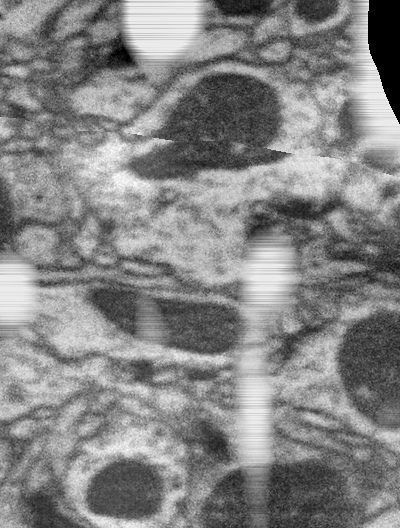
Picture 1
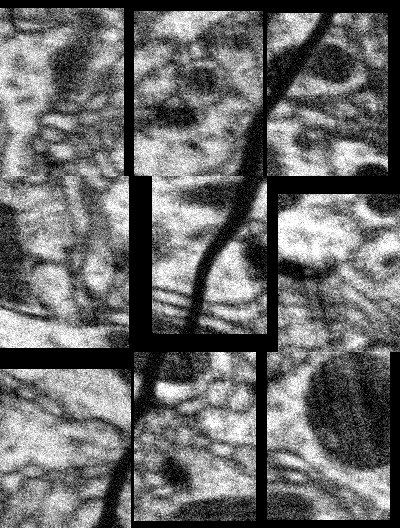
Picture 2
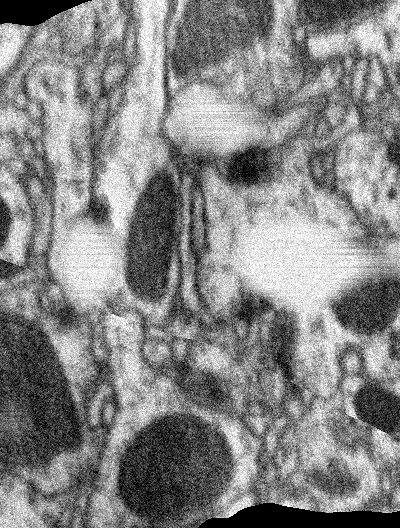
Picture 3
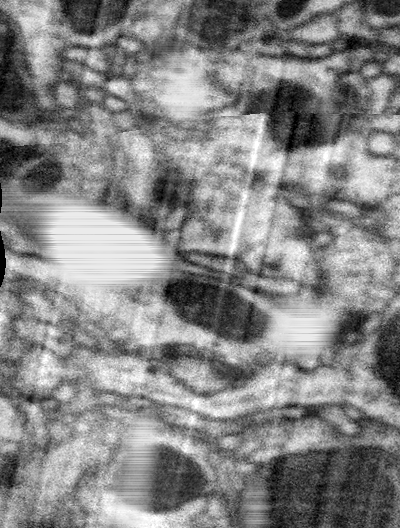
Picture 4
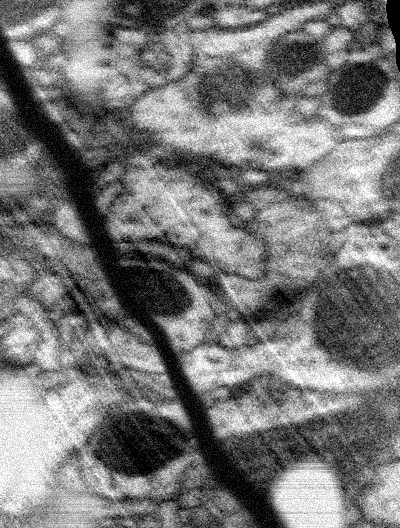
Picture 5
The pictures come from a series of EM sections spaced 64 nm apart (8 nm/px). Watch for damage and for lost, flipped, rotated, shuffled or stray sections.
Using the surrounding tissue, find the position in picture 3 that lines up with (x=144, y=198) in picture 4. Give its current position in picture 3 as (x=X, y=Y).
(x=244, y=143)

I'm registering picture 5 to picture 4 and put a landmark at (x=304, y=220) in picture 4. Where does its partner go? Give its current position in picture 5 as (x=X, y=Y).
(x=226, y=196)

